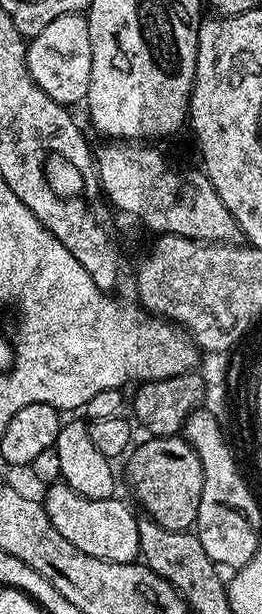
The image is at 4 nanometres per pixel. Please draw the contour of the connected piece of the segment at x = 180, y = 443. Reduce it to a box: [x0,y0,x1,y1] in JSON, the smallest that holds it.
[127,436,204,531]

